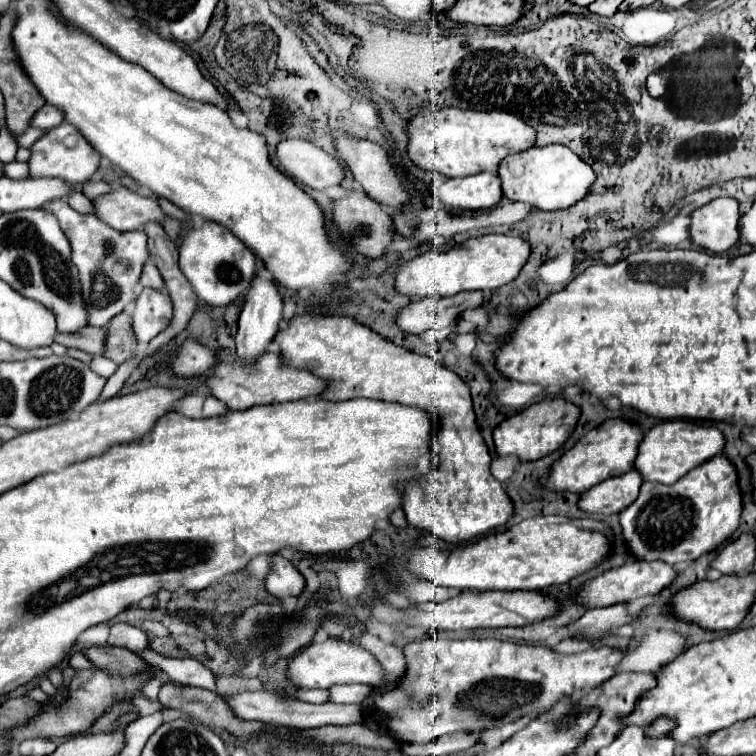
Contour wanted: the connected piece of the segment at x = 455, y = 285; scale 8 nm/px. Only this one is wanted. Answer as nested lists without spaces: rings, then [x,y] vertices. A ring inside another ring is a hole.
[[[484,235],[468,239],[452,249],[430,249],[396,269],[394,289],[410,299],[424,299],[430,295],[450,297],[460,291],[492,291],[514,281],[530,257],[530,245],[524,239],[508,235]]]

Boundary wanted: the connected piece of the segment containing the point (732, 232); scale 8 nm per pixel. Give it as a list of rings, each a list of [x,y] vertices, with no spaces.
[[[714,199],[690,213],[690,241],[712,253],[728,251],[738,243],[738,201]]]

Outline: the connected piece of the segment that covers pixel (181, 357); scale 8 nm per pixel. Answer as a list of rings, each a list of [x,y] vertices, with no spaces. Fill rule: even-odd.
[[[186,341],[178,351],[178,357],[174,359],[172,367],[178,375],[196,375],[196,373],[204,373],[214,363],[216,357],[210,349],[206,349],[196,341]]]

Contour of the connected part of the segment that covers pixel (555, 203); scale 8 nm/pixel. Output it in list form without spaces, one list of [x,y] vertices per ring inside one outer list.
[[[558,143],[544,147],[530,147],[516,155],[508,155],[506,161],[500,161],[498,175],[502,181],[504,197],[508,197],[510,201],[526,203],[532,209],[542,211],[566,209],[578,203],[588,195],[590,185],[596,179],[594,171],[574,151]]]

